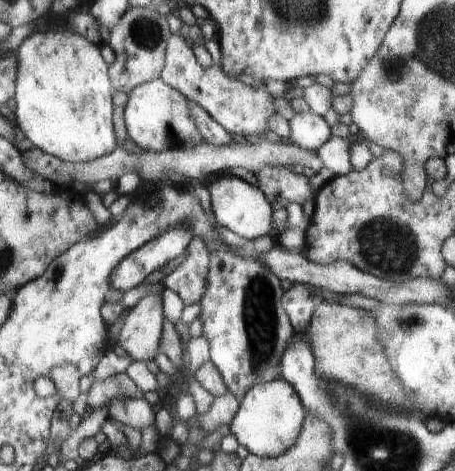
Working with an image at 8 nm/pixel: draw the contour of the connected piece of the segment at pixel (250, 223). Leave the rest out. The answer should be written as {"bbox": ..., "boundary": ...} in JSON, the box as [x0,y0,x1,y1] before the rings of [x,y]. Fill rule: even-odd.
{"bbox":[208,176,278,243],"boundary":[[[238,176],[220,177],[208,187],[208,195],[210,195],[210,205],[212,215],[216,218],[218,227],[226,227],[240,235],[246,237],[252,243],[254,239],[261,235],[272,235],[272,231],[278,228],[276,222],[272,222],[272,213],[274,209],[270,205],[266,196],[251,183],[244,181]]]}

